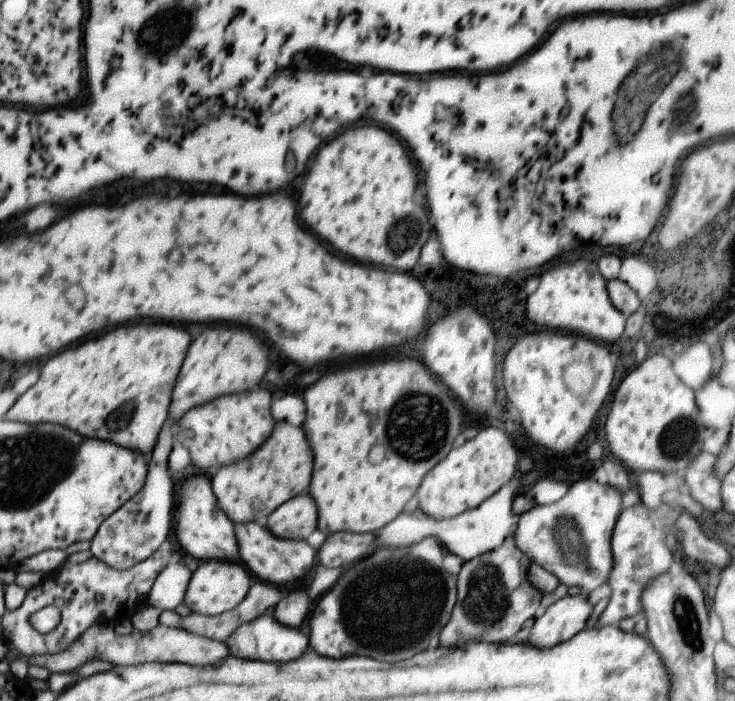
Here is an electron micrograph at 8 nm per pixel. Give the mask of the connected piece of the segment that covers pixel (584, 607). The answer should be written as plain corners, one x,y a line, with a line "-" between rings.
581,594
563,596
548,606
543,614
533,620
527,644
535,648
549,648
575,636
591,615
593,606

